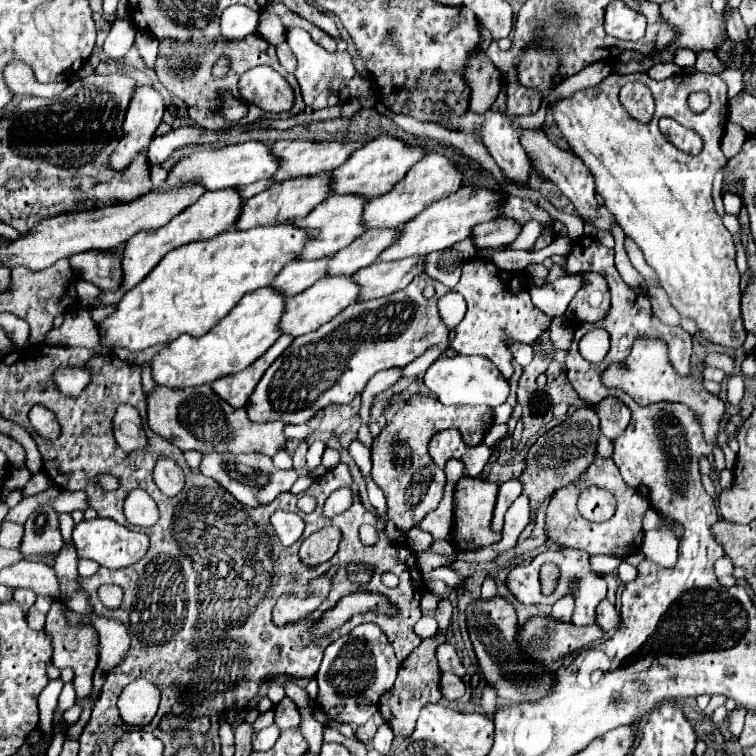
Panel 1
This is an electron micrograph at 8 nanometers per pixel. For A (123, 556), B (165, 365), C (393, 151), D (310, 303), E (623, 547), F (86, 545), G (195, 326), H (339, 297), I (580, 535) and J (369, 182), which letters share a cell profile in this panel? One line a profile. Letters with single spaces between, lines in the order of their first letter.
A F
B
C J
D H
E I
G

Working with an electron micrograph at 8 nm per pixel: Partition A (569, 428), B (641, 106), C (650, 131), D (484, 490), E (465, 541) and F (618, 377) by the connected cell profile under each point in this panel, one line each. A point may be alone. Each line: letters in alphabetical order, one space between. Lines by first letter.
A
B
C
D E
F

